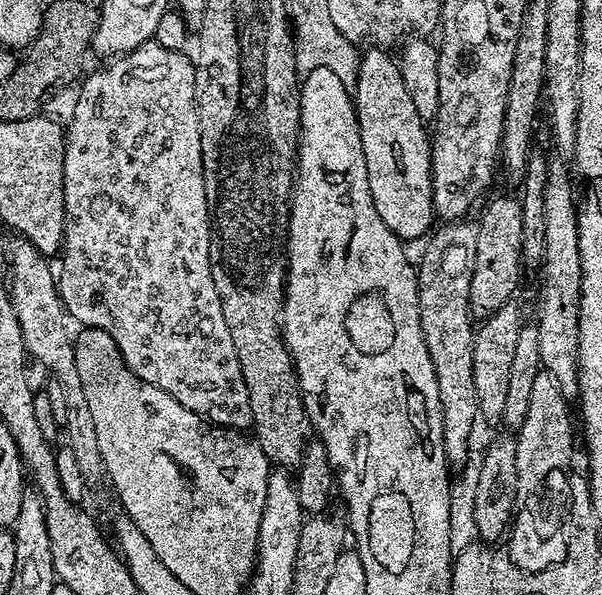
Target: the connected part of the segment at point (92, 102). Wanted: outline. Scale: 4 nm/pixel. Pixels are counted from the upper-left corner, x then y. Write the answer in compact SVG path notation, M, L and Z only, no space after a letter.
M155 40L146 42L136 50L131 50L129 54L119 55L115 60L109 61L105 70L96 70L88 79L83 79L84 87L78 90L78 108L74 108L74 116L66 123L66 133L64 135L64 245L62 247L62 257L58 262L58 289L60 292L60 303L64 305L67 317L76 322L81 322L81 327L93 326L110 336L114 344L118 344L118 352L122 352L122 360L146 384L154 384L154 388L162 388L182 408L190 408L199 418L212 425L221 428L248 428L252 424L252 413L248 403L248 389L246 380L242 376L242 364L238 364L238 352L234 352L234 340L230 340L230 328L226 328L226 316L222 316L222 300L218 300L218 288L214 288L214 276L210 276L210 244L212 243L212 219L208 209L208 197L206 196L206 184L204 183L204 169L202 168L202 140L200 139L200 121L196 111L196 67L191 57L187 58L187 53L170 48L162 48Z

